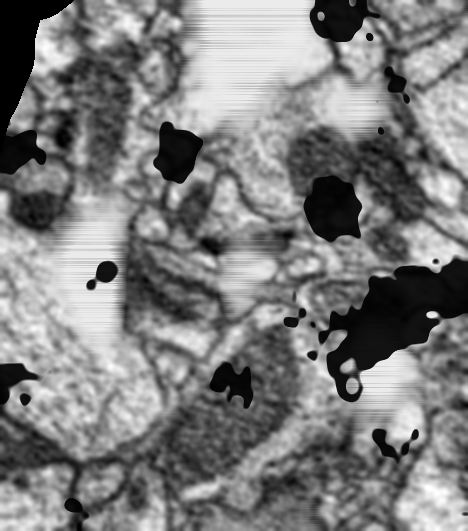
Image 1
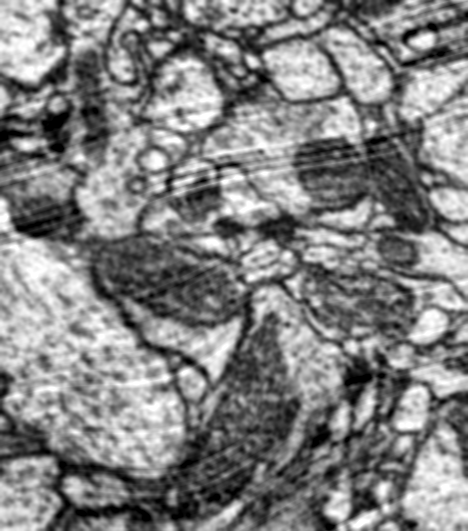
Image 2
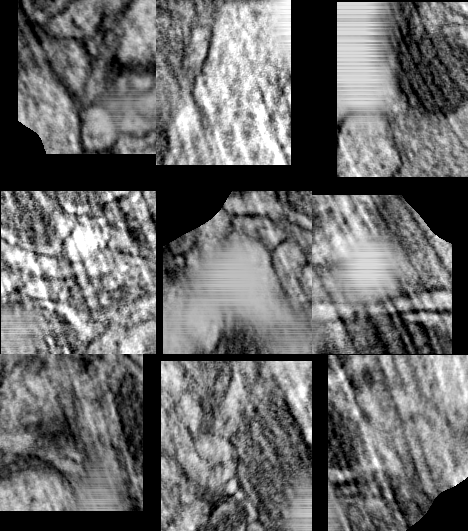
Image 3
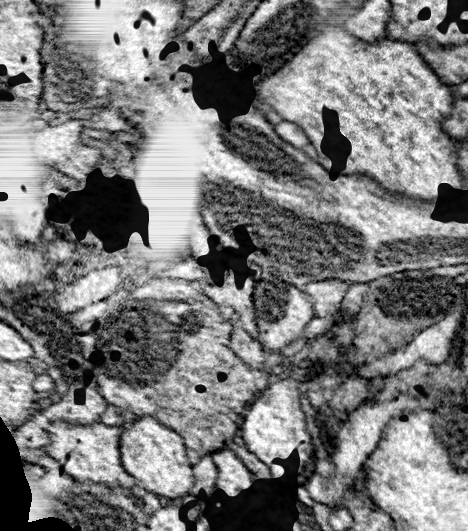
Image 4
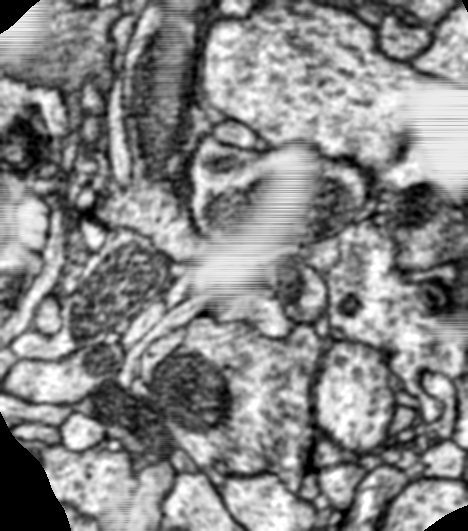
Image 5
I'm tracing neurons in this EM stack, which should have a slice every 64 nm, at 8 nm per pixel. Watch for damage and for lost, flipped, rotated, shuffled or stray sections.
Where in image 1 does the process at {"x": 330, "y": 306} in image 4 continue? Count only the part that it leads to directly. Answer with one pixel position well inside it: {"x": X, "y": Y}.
{"x": 151, "y": 225}

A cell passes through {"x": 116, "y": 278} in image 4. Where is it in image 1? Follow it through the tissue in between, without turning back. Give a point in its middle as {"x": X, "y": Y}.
{"x": 309, "y": 265}

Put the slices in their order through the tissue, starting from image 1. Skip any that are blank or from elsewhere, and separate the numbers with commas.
1, 2, 5, 3, 4

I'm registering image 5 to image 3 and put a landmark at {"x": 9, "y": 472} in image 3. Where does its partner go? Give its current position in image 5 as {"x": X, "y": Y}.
{"x": 467, "y": 351}

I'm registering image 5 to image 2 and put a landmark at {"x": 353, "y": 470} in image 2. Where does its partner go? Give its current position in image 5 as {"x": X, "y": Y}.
{"x": 41, "y": 141}

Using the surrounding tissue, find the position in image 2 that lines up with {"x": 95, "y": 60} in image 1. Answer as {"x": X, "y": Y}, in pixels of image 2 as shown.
{"x": 72, "y": 59}

